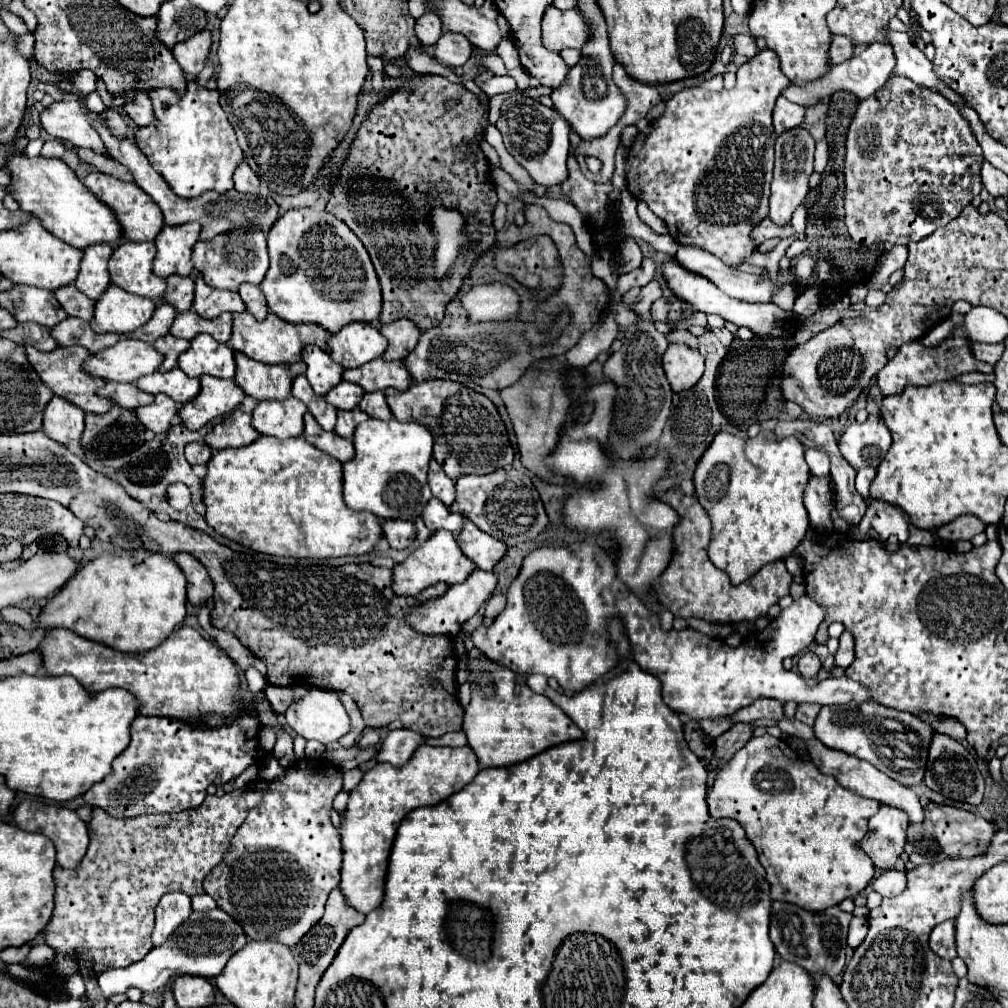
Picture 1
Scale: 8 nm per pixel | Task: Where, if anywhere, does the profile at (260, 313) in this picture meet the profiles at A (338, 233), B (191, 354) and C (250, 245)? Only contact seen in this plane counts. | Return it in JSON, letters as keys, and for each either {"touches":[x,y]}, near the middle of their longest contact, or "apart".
{"A":{"touches":[264,297]},"B":"apart","C":{"touches":[247,282]}}

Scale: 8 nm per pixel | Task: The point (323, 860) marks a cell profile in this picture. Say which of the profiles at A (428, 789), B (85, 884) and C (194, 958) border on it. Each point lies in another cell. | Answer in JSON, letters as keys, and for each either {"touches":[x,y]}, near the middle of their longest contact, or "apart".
{"A":{"touches":[341,857]},"B":{"touches":[230,841]},"C":{"touches":[234,920]}}

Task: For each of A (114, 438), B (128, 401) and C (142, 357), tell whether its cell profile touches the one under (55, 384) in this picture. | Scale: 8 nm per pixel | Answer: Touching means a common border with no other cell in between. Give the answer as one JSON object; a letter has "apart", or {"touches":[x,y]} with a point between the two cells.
{"A":{"touches":[102,413]},"B":{"touches":[104,396]},"C":{"touches":[88,373]}}

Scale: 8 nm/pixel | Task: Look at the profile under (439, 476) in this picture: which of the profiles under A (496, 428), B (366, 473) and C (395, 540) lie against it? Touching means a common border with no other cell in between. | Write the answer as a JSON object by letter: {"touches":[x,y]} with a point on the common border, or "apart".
{"A":{"touches":[442,469]},"B":{"touches":[427,478]},"C":"apart"}

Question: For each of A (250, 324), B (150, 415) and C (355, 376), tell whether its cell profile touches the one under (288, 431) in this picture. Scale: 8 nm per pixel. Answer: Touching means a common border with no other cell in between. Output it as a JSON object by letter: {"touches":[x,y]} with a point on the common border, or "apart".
{"A":"apart","B":"apart","C":"apart"}

